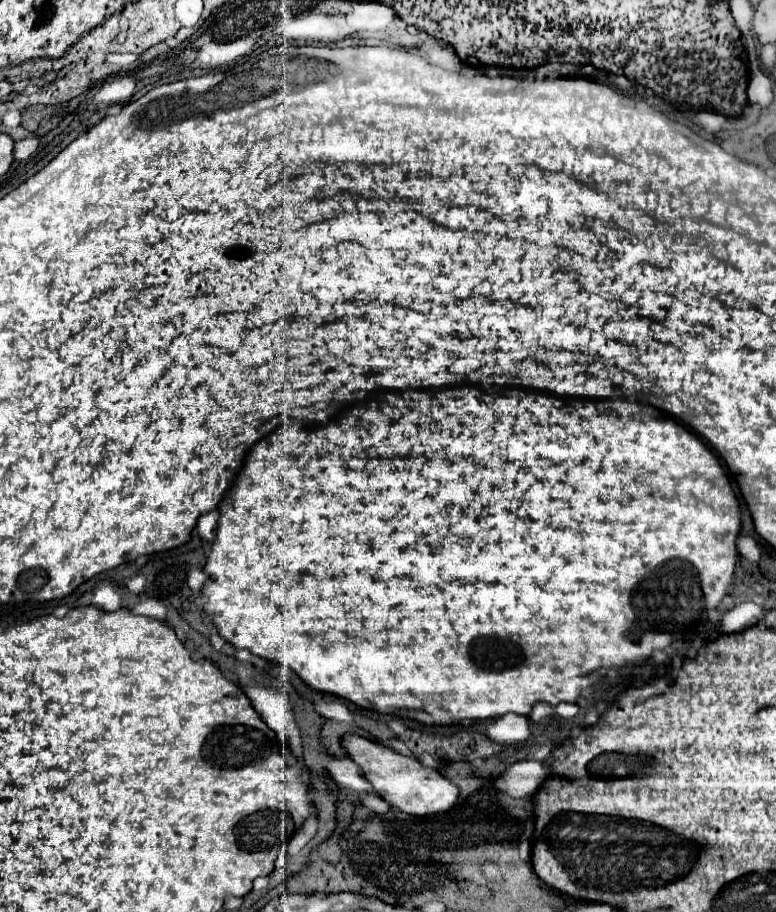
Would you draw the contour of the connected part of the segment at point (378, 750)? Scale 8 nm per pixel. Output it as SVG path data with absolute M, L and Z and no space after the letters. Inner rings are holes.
M344 733L342 747L346 749L348 757L362 769L366 781L372 785L372 791L376 795L380 795L390 807L394 807L402 813L416 815L416 817L448 813L458 799L458 787L450 779L442 777L432 767L424 767L414 757L400 755L400 753L392 751L390 747L374 743L356 733Z

